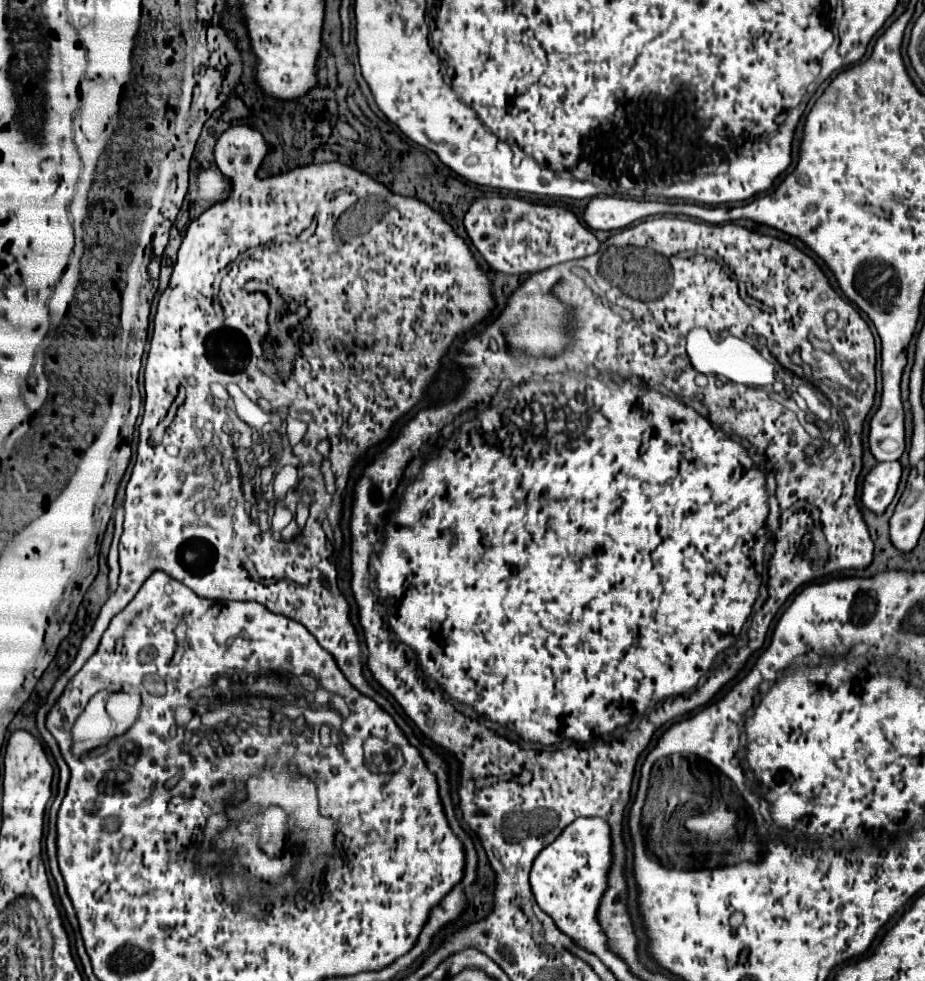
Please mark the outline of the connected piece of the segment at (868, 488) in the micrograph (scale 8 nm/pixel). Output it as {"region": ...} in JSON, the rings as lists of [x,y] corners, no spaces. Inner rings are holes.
{"region":[[[881,462],[875,464],[863,480],[861,486],[861,502],[867,510],[875,514],[883,514],[885,508],[895,498],[897,486],[901,480],[901,464],[899,462]]]}

